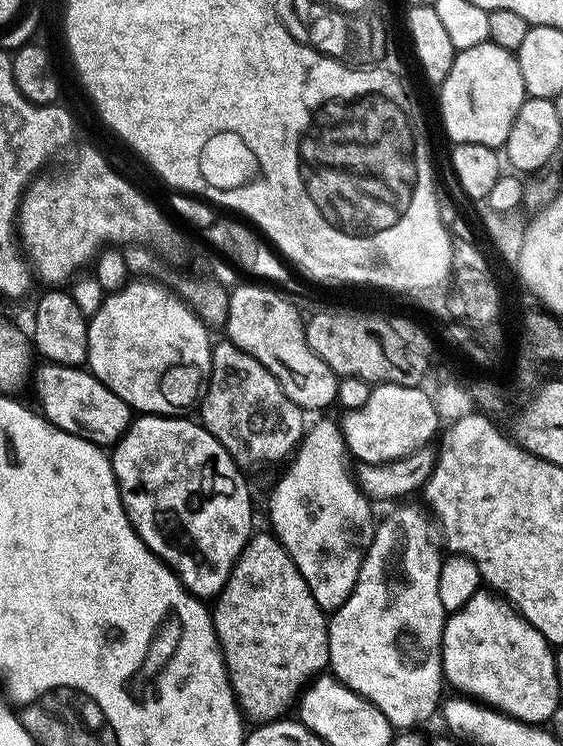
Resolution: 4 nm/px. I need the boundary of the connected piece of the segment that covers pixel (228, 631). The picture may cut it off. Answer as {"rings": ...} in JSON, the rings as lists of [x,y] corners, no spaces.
{"rings":[[[264,530],[264,532],[259,532],[257,531],[248,537],[248,544],[238,554],[236,561],[232,563],[228,581],[224,583],[224,588],[220,591],[219,596],[215,597],[210,611],[212,614],[212,625],[224,655],[224,665],[228,671],[228,681],[232,687],[232,693],[236,695],[236,703],[240,705],[241,713],[249,721],[267,722],[287,717],[289,715],[288,707],[291,704],[293,707],[299,701],[304,689],[328,668],[328,616],[320,609],[318,602],[314,602],[314,594],[310,594],[310,586],[306,586],[306,578],[302,578],[302,574],[298,574],[298,566],[294,566],[290,554],[282,547],[279,540],[272,535],[271,531]]]}

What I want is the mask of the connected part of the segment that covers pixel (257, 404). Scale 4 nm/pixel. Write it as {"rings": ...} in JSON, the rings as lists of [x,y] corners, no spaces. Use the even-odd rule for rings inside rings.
{"rings":[[[231,340],[213,343],[212,365],[208,383],[198,404],[199,423],[214,434],[218,442],[237,464],[266,464],[270,460],[291,457],[304,438],[305,409],[300,408],[282,390],[278,378],[246,350],[234,346]]]}

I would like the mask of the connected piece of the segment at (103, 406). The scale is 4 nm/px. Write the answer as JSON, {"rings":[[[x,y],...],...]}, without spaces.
{"rings":[[[44,362],[35,369],[34,388],[36,384],[36,396],[40,399],[39,411],[47,418],[54,428],[60,428],[64,432],[74,434],[78,438],[86,438],[92,444],[101,446],[115,446],[126,434],[134,419],[133,409],[129,408],[114,390],[106,387],[98,377],[93,376],[91,371],[80,366],[65,366]]]}

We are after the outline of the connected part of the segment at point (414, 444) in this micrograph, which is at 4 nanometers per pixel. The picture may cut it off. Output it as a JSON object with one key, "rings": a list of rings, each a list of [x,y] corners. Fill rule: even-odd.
{"rings":[[[375,385],[364,406],[347,410],[343,415],[344,420],[341,419],[339,425],[340,431],[344,433],[345,449],[351,455],[353,452],[357,461],[365,464],[397,460],[431,445],[436,427],[442,424],[431,395],[420,386]]]}

